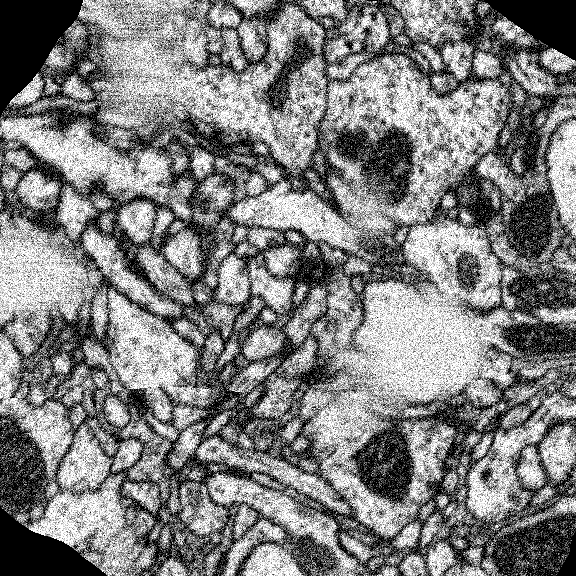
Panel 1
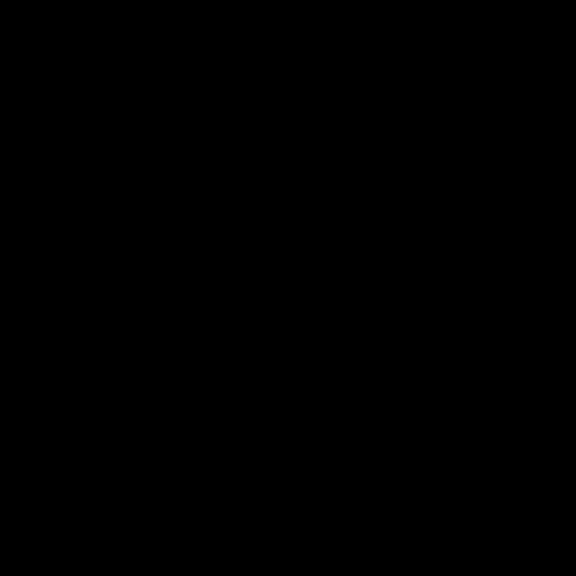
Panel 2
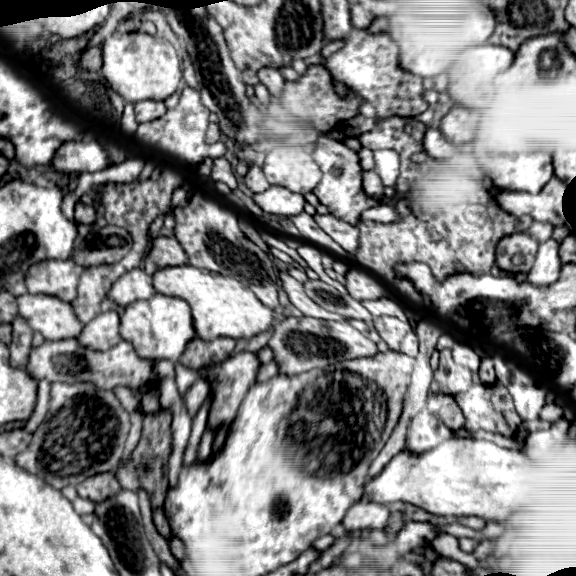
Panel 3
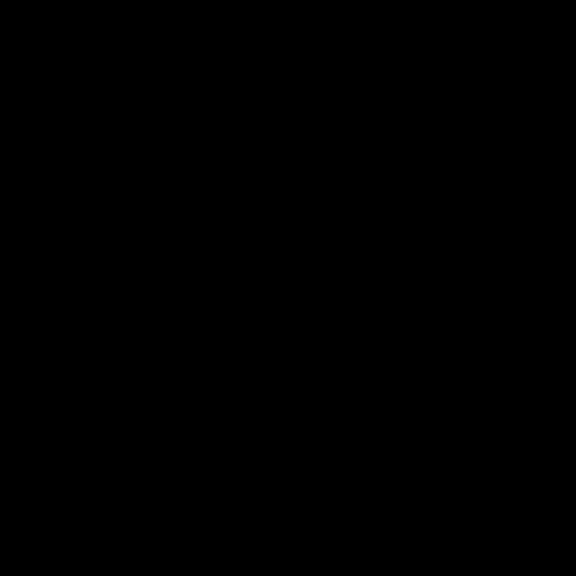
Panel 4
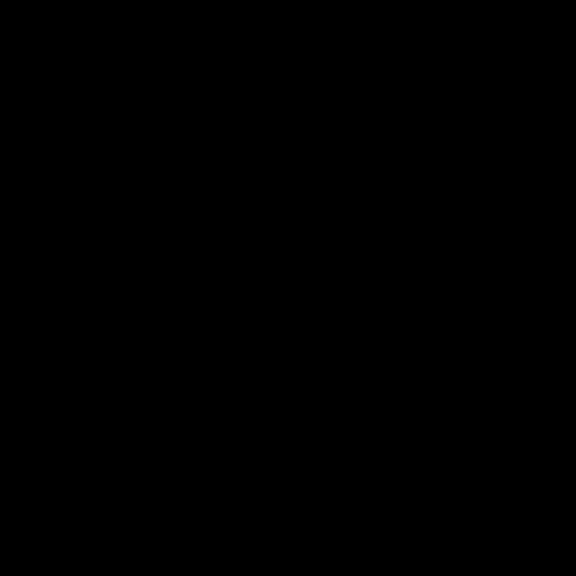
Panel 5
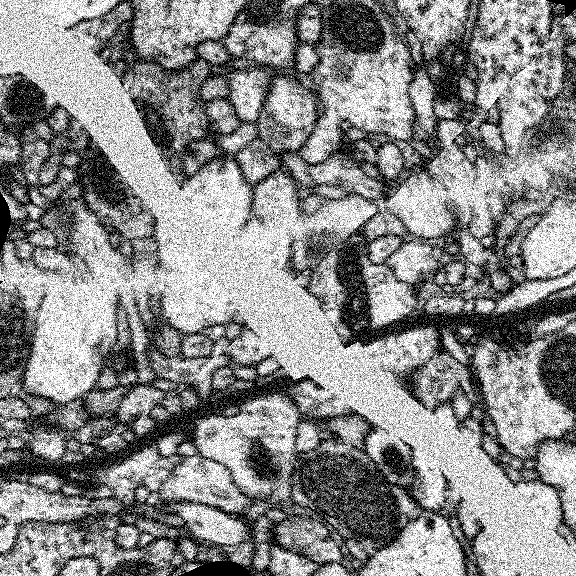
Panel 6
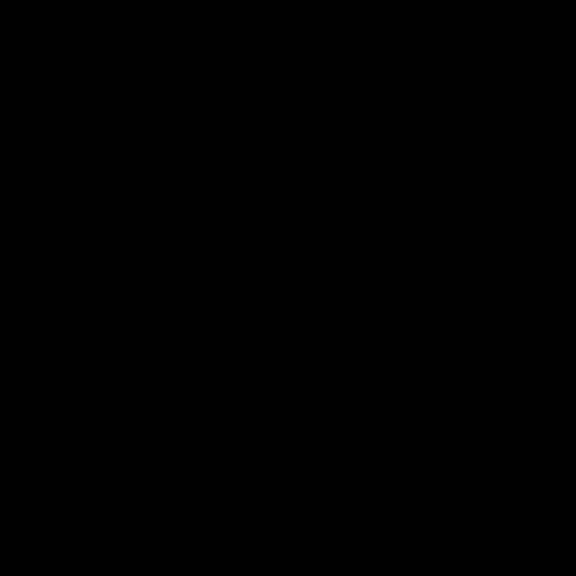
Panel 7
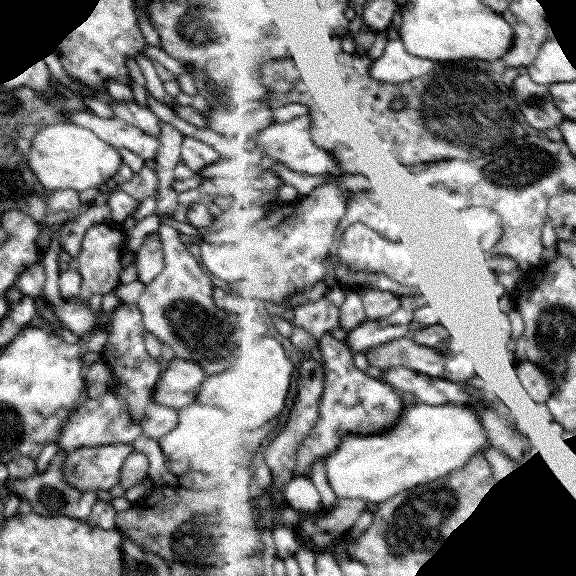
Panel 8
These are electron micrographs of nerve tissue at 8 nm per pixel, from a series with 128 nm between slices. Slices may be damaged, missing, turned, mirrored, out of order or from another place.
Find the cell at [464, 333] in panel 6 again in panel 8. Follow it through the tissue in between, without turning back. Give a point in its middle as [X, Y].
[283, 114]

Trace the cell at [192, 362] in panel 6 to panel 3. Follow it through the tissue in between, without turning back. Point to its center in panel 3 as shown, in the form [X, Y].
[291, 469]

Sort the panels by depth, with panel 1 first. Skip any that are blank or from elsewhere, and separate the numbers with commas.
1, 3, 8, 6

